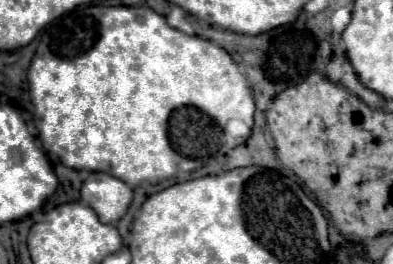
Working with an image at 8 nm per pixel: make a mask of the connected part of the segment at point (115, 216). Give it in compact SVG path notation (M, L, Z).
M100 171L90 173L82 183L80 199L96 211L102 223L114 225L124 217L132 201L132 189L124 181Z

